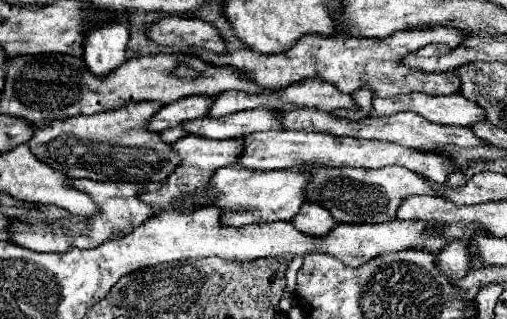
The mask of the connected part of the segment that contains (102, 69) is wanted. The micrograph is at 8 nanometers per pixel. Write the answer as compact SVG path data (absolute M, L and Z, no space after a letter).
M125 20L89 28L83 56L89 72L93 76L105 78L109 76L109 72L119 68L127 60L125 56L127 40L129 40L129 26Z

